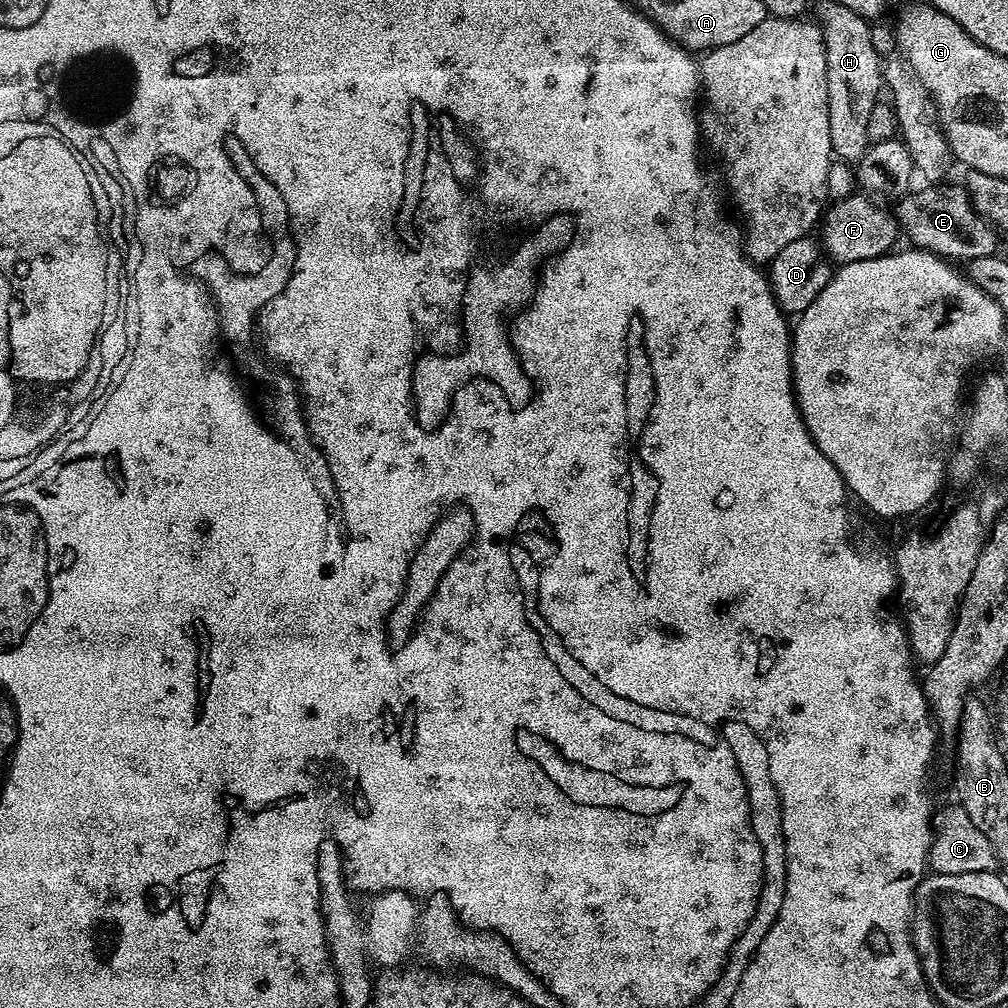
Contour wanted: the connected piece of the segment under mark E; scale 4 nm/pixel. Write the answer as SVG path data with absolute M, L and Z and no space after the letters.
M936 182L931 186L924 186L921 192L909 191L899 197L894 215L898 221L898 228L912 239L911 243L927 252L935 252L952 262L967 262L974 258L986 258L997 251L997 229L991 222L972 205L967 187L963 183L948 184Z

